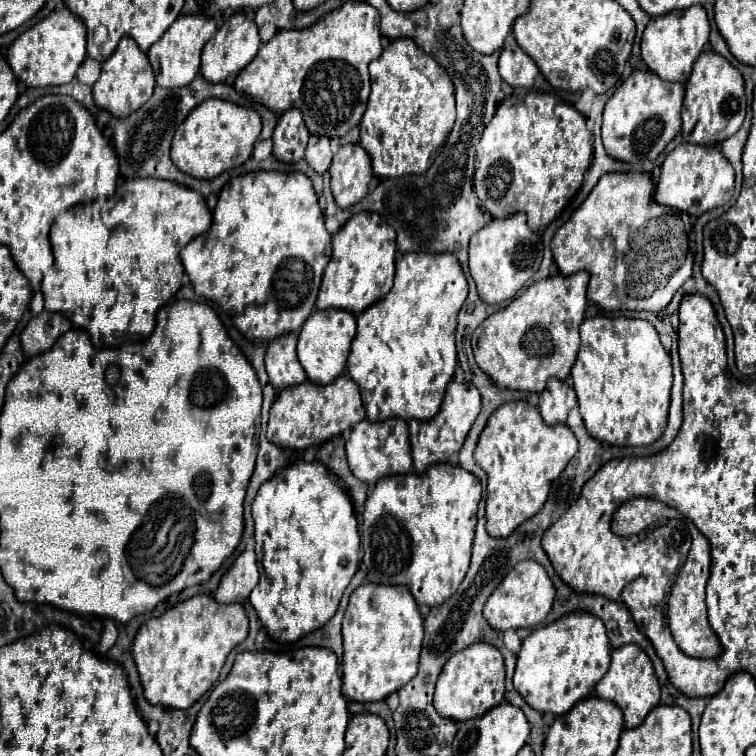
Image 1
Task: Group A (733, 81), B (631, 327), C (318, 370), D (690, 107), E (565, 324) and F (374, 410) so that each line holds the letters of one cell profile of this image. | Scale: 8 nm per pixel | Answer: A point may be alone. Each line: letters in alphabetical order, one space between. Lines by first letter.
A D
B
C
E
F

